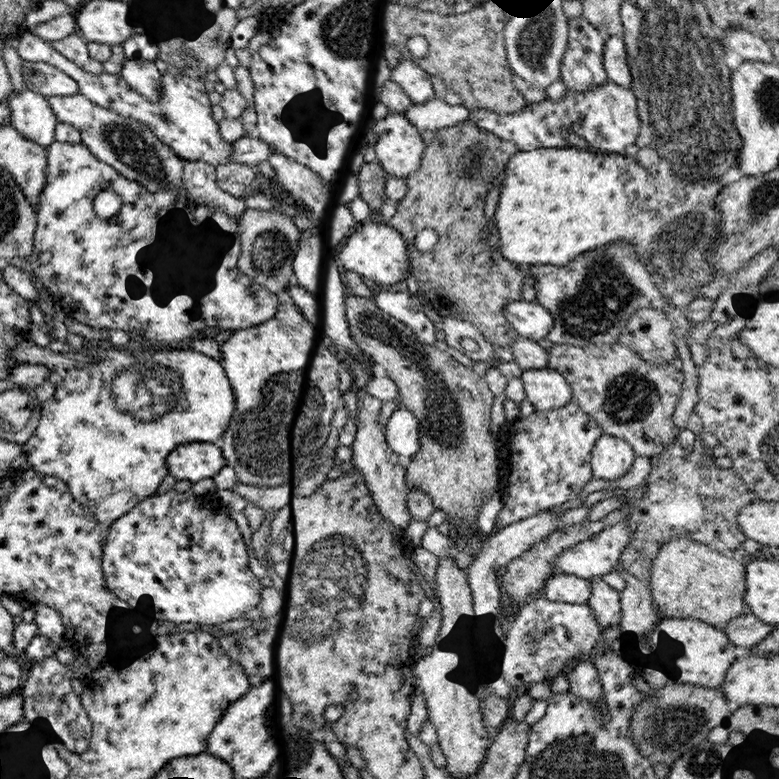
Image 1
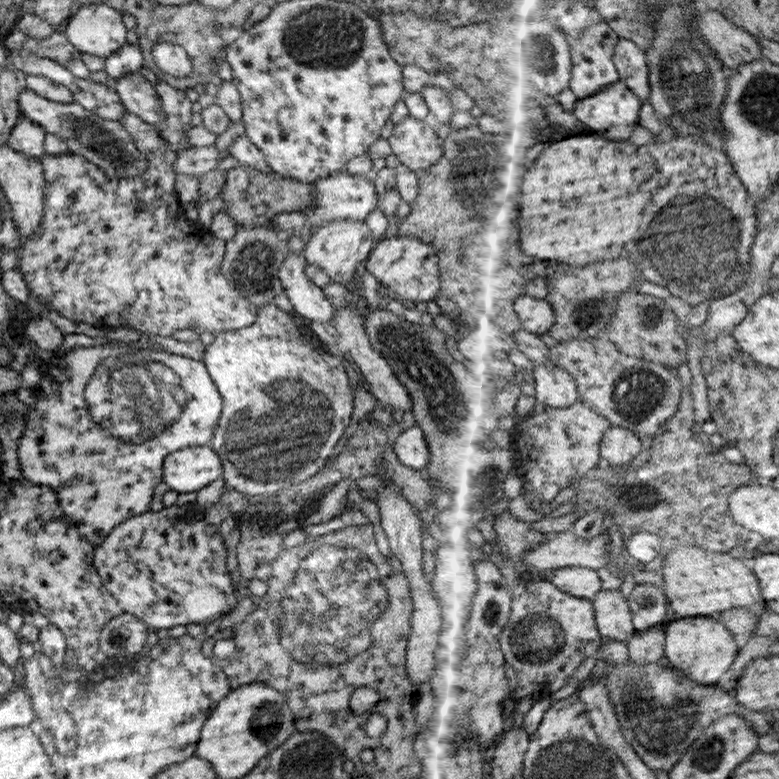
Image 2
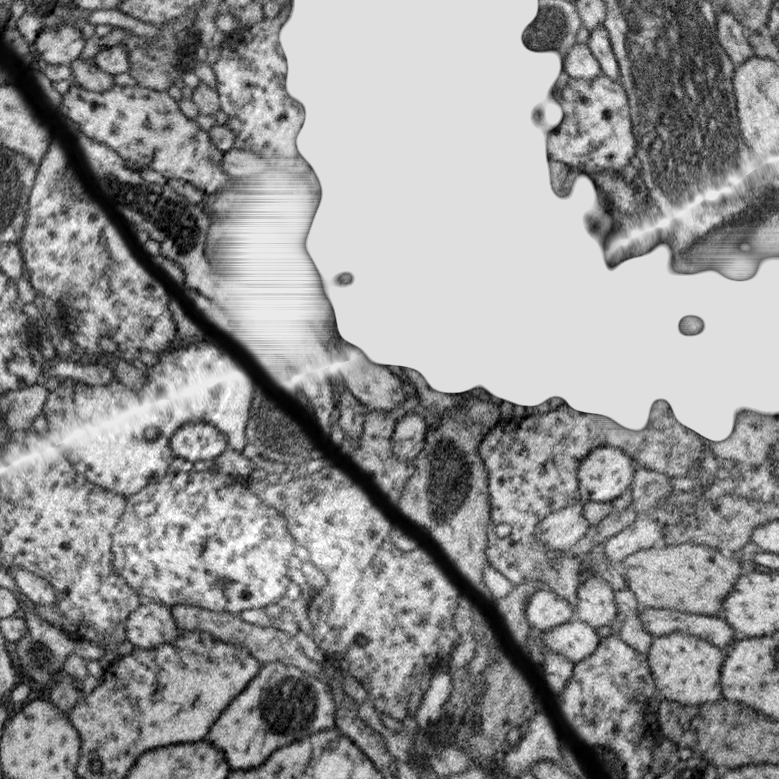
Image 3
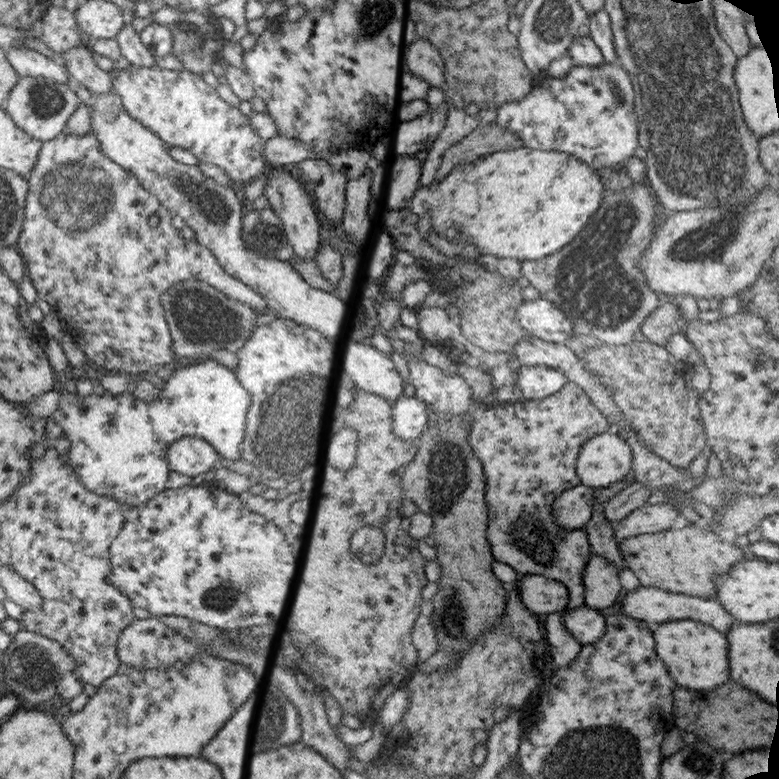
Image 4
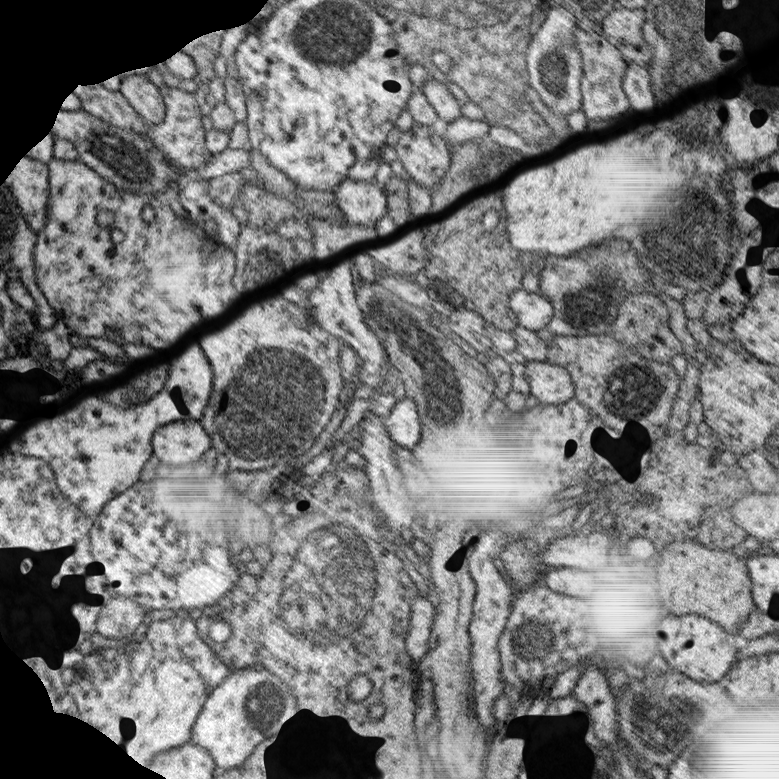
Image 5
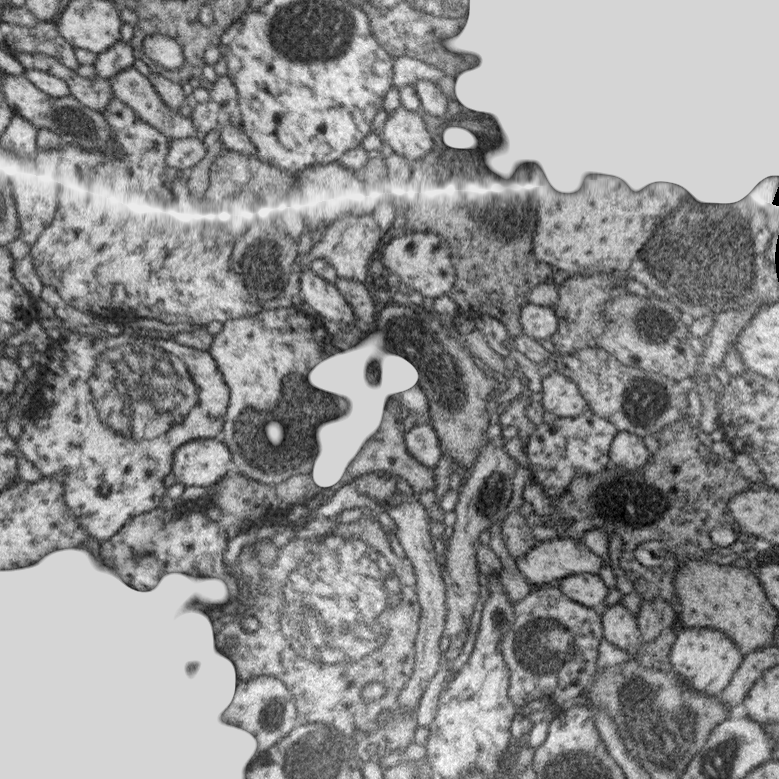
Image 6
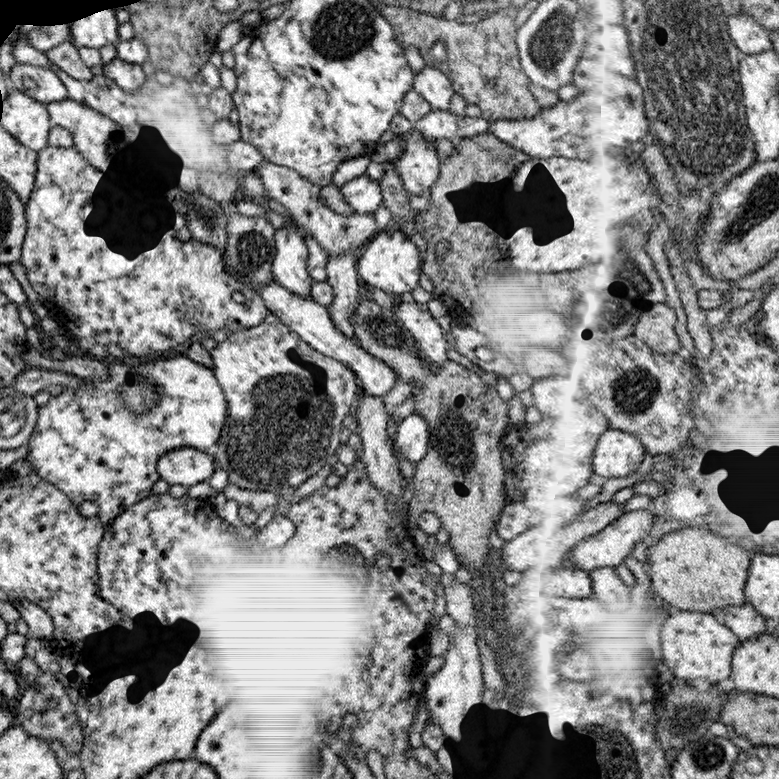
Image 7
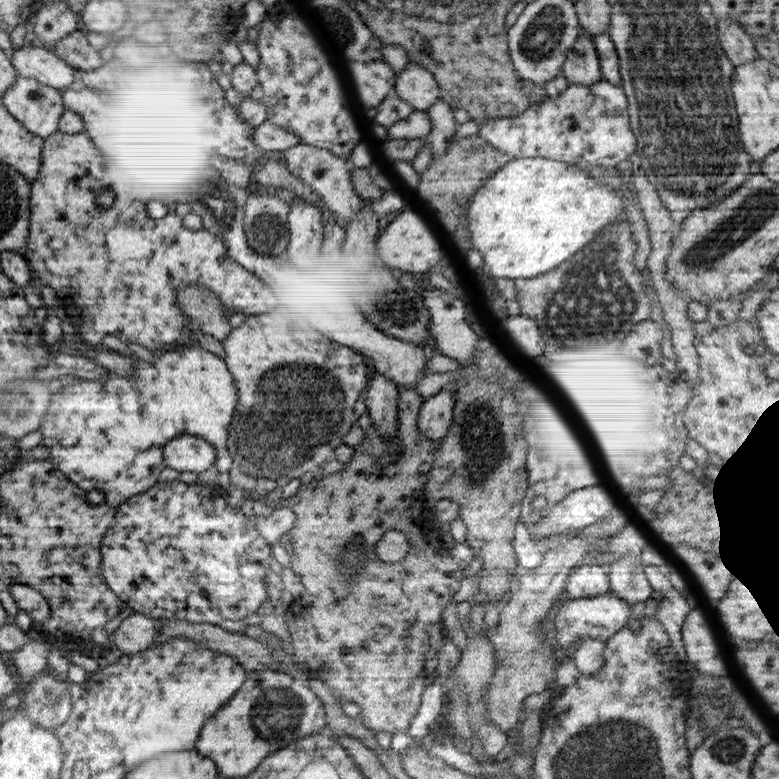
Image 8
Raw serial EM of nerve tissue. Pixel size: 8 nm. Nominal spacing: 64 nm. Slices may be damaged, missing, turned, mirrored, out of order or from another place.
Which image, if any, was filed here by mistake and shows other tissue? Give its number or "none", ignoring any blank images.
none

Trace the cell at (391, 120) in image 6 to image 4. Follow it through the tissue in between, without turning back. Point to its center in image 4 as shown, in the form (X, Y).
(400, 178)

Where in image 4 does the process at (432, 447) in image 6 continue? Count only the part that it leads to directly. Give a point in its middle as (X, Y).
(409, 416)

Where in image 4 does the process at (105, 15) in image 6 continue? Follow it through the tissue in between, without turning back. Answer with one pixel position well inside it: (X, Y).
(100, 18)

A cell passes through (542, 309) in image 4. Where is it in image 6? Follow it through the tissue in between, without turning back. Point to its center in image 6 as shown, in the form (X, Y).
(539, 323)

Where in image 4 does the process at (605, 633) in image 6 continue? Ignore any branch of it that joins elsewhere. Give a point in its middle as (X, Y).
(601, 584)

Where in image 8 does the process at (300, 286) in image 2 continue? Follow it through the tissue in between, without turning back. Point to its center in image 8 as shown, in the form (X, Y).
(304, 222)

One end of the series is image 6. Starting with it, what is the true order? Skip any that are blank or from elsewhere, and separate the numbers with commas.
6, 2, 5, 1, 7, 8, 3, 4

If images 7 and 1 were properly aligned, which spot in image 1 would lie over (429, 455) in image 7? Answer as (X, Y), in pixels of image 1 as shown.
(422, 447)

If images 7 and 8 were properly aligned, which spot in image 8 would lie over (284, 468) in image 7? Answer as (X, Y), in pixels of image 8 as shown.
(291, 457)

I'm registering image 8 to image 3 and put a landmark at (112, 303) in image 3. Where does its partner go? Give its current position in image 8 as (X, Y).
(116, 305)

